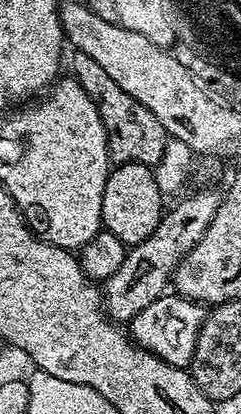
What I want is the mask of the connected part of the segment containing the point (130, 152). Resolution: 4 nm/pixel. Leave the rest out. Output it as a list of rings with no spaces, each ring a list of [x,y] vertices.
[[[80,52],[73,54],[70,65],[74,80],[84,87],[88,99],[96,103],[96,111],[100,111],[100,123],[104,123],[106,142],[108,143],[108,155],[114,165],[124,163],[140,163],[151,167],[161,163],[164,149],[168,140],[164,127],[144,103],[136,103],[128,91],[124,91],[111,79],[111,77],[93,61],[89,55]]]

